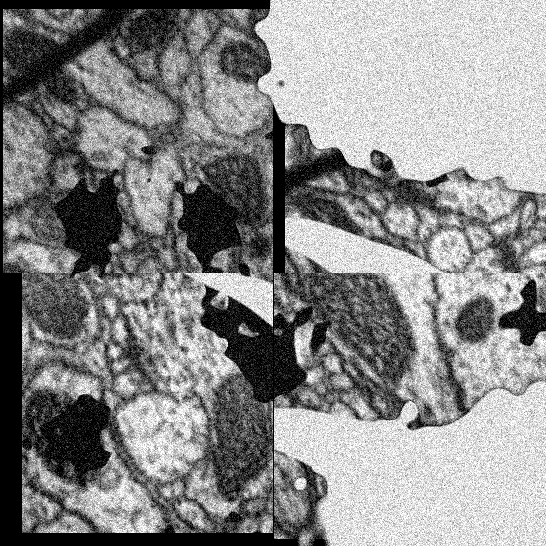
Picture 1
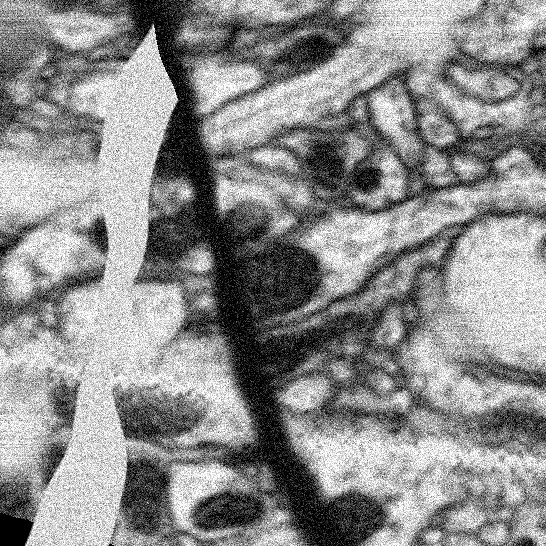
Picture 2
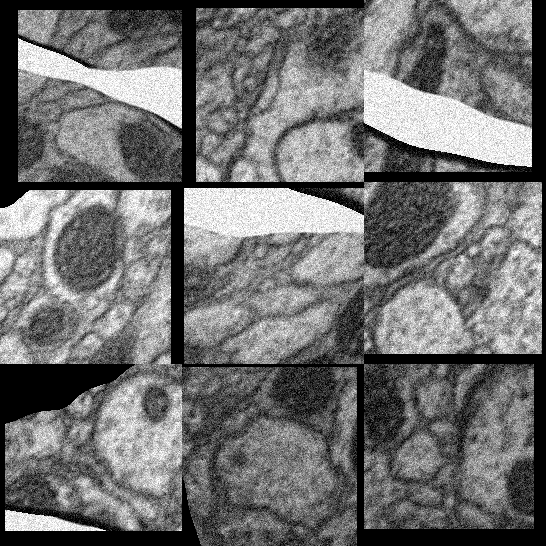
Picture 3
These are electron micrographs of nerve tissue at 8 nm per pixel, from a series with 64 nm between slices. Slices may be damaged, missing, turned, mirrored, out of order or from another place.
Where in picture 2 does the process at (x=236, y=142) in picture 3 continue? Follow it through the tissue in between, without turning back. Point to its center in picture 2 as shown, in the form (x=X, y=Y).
(x=470, y=169)

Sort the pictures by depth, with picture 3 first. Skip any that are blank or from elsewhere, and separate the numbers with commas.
3, 1, 2

